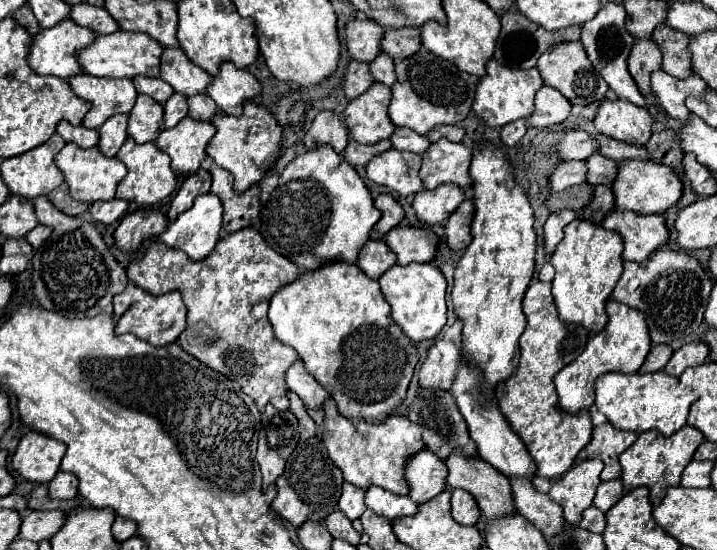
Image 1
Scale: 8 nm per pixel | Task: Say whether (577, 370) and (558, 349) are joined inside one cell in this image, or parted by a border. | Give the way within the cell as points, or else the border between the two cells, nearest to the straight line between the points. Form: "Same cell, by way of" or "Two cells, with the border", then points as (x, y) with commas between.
Two cells, with the border (561, 406), (554, 377), (557, 375), (557, 372), (571, 364), (573, 360), (576, 360), (583, 353), (591, 334)

